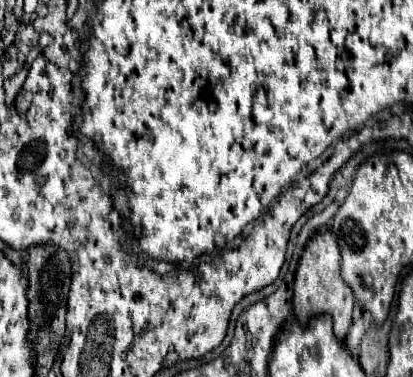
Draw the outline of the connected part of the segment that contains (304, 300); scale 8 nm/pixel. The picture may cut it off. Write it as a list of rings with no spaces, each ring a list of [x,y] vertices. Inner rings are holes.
[[[317,232],[305,246],[295,282],[293,282],[293,312],[301,324],[307,324],[309,318],[317,314],[331,314],[333,316],[333,332],[339,340],[345,338],[351,326],[351,314],[355,308],[355,294],[341,278],[341,254],[335,236],[327,232]]]

